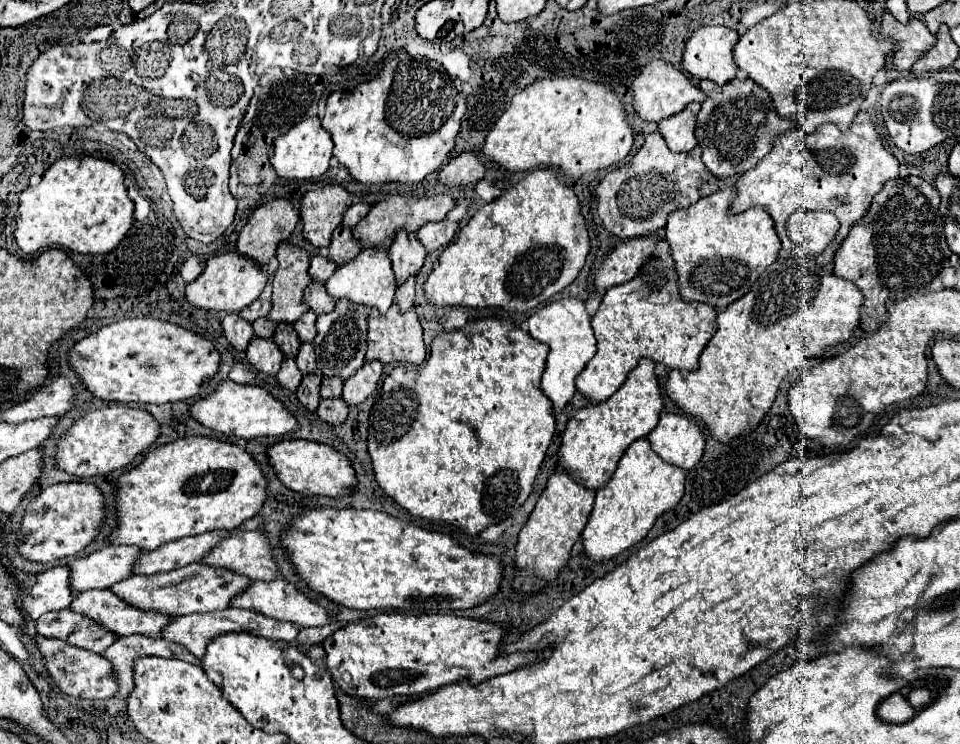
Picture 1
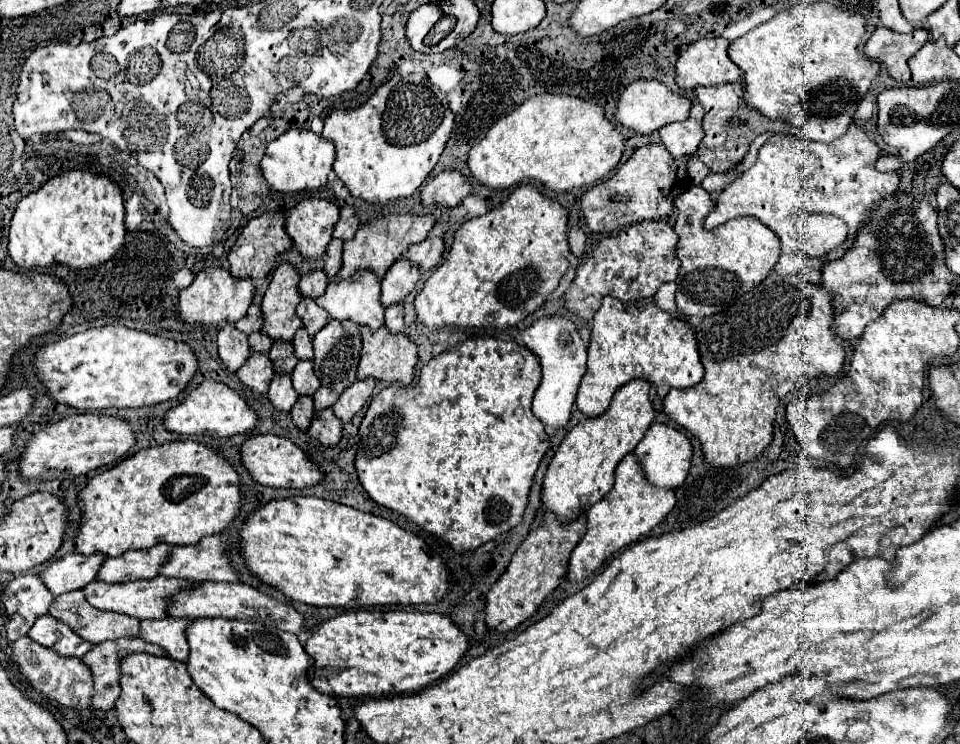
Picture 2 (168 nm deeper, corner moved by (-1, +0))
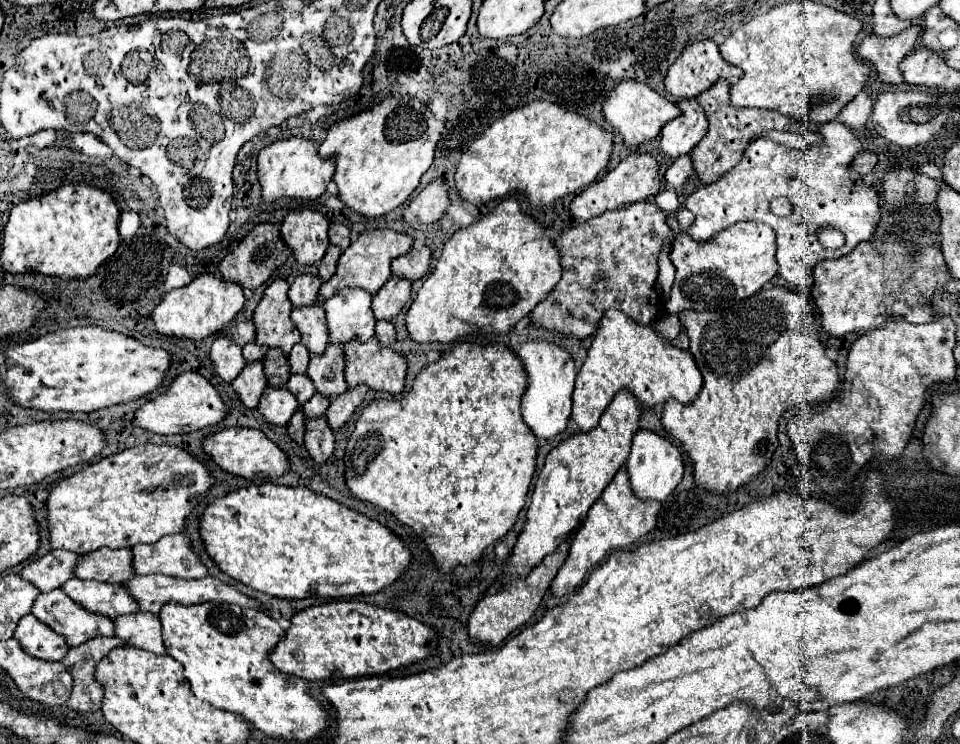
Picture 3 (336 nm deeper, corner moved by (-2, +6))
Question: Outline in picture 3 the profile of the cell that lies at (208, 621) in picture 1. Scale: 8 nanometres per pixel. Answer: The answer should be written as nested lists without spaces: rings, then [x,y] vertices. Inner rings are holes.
[[[140,611],[130,615],[120,615],[114,619],[114,625],[116,625],[116,637],[124,639],[128,645],[158,653],[158,655],[166,653],[158,615],[140,613]]]

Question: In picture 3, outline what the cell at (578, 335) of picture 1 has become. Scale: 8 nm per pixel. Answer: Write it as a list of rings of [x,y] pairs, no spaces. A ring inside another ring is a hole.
[[[534,339],[526,341],[518,351],[526,373],[528,373],[528,389],[522,397],[522,417],[524,423],[534,431],[538,439],[552,439],[566,429],[572,411],[572,391],[576,379],[576,365],[572,355],[558,347],[556,343]]]

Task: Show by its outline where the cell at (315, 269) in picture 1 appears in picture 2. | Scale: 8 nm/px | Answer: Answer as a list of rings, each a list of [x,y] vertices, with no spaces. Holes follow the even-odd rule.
[[[309,271],[299,281],[301,297],[317,299],[317,297],[321,297],[325,293],[325,289],[327,289],[327,277],[323,275],[323,271]]]

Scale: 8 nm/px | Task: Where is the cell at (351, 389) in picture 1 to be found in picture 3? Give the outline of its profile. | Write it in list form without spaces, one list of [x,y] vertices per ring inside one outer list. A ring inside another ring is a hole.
[[[356,385],[352,389],[348,389],[346,393],[334,397],[330,401],[328,411],[326,411],[326,417],[328,417],[330,427],[332,429],[340,429],[350,419],[350,415],[362,405],[366,393],[368,393],[368,387],[366,385]]]

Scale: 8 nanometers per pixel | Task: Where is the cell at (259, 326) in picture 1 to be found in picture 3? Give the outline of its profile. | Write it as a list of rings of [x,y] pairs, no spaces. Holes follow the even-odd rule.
[[[256,341],[244,345],[244,349],[242,349],[246,361],[262,361],[264,355],[266,355],[266,351],[268,351],[268,349],[264,349],[262,345],[256,345]]]

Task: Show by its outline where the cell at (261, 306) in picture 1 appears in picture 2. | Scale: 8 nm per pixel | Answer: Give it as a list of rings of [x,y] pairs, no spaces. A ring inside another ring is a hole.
[[[257,313],[257,315],[253,315],[253,317],[243,317],[243,319],[239,319],[237,323],[235,323],[235,327],[241,331],[241,333],[245,333],[245,335],[251,335],[251,333],[255,333],[255,331],[261,331],[261,323],[263,323],[263,317],[261,317],[261,313]]]

